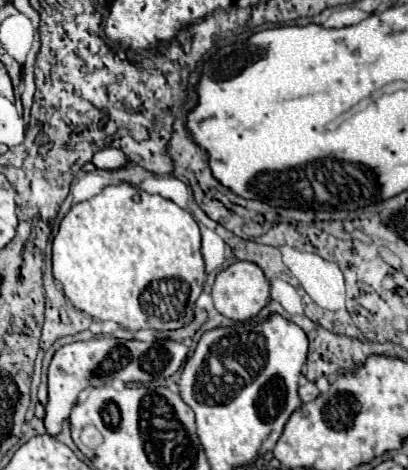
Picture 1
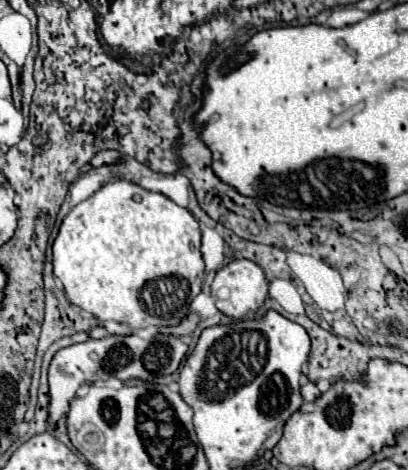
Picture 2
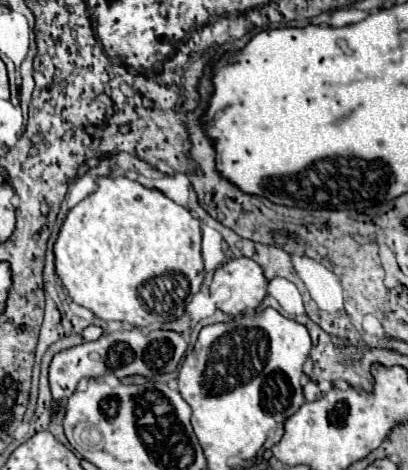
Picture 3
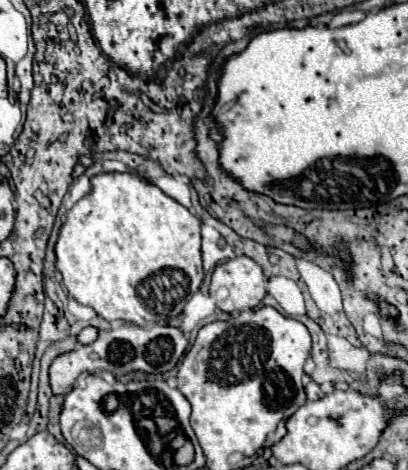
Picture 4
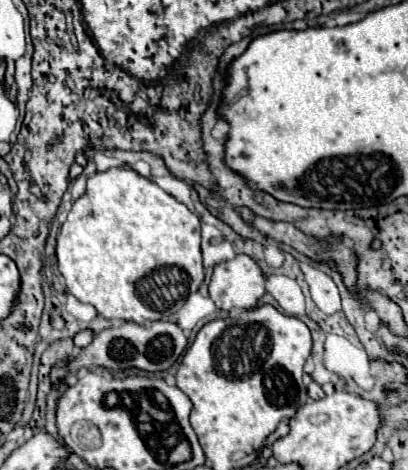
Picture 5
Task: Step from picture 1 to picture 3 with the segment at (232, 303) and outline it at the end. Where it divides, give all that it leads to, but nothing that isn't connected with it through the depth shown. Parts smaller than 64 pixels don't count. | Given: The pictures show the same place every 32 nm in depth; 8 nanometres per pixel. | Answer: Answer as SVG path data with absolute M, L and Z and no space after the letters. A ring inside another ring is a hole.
M232 258L216 270L210 294L224 314L238 316L256 310L268 294L266 288L268 280L254 260Z

